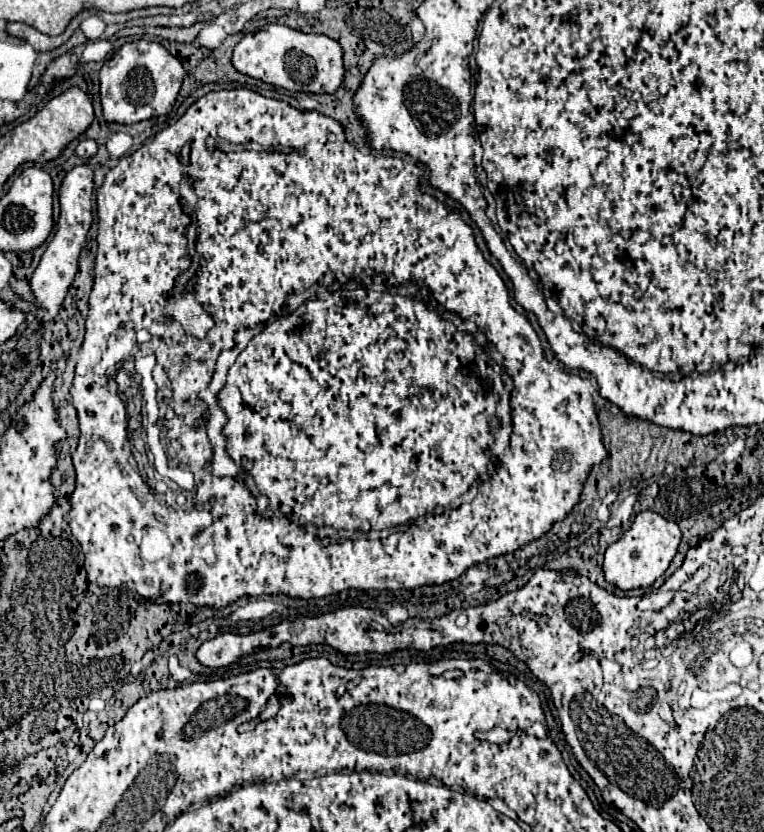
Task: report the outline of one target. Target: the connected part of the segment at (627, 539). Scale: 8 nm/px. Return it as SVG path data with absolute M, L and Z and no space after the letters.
M642 511L634 517L632 527L606 549L604 555L604 577L608 583L622 591L650 587L672 563L680 545L680 527L674 521L664 519L654 511Z

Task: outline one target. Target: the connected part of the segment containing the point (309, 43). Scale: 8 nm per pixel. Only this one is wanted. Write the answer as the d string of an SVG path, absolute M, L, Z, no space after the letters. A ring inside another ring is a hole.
M268 23L262 31L244 35L234 47L232 65L248 77L304 93L334 93L344 77L342 49L334 39L326 35L306 35L278 23Z

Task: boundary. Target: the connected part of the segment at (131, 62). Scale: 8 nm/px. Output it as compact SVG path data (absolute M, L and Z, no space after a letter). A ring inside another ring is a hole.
M154 41L124 43L100 69L100 101L104 119L114 123L140 123L158 115L168 115L182 87L182 63Z

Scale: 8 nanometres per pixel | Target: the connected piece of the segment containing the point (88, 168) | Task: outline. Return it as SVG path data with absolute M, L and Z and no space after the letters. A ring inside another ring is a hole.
M76 165L72 171L66 173L66 177L62 179L60 185L60 217L56 223L56 233L52 237L52 241L48 243L40 265L36 267L32 279L30 279L30 287L36 295L36 299L40 301L40 305L46 309L44 313L44 321L52 321L60 307L62 301L66 297L66 291L78 271L78 255L80 249L86 243L86 235L88 229L92 225L92 189L94 189L94 169L92 165Z

